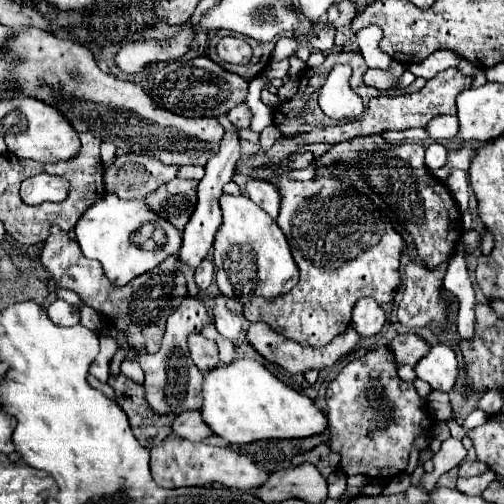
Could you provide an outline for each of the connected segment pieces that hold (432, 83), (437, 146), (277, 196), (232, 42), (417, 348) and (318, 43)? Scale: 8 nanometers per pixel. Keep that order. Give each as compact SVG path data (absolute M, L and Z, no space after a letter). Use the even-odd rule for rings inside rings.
M447 69L443 73L437 73L433 79L429 79L425 83L423 89L413 91L413 93L405 93L405 95L379 95L373 97L369 101L369 109L365 113L363 119L355 119L349 121L345 125L337 125L337 127L327 127L327 129L311 129L309 133L297 133L291 137L279 137L277 141L295 141L295 143L339 143L357 135L371 135L371 133L383 133L389 129L409 129L409 127L425 127L433 117L437 115L456 115L456 99L457 95L465 89L471 87L471 77L461 75L457 69Z
M431 143L425 149L425 165L429 169L441 169L447 163L447 149L441 143Z
M251 179L245 187L251 201L255 201L271 219L277 219L281 209L281 193L275 183L265 179Z
M226 36L217 44L217 55L231 65L247 65L251 61L252 48L243 39Z
M405 333L405 335L397 335L397 337L389 343L389 349L391 349L391 353L393 353L397 365L407 363L407 365L413 367L423 355L429 353L431 345L429 345L425 339L421 339L419 335Z
M321 23L321 31L313 37L315 49L319 49L319 51L331 51L333 49L333 35L335 35L335 29L331 29L325 23Z

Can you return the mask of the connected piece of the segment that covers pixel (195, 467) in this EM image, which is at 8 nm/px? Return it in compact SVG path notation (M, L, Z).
M165 439L161 445L151 449L151 475L157 485L175 489L175 487L193 487L193 485L205 485L205 483L223 483L231 489L243 489L253 491L259 489L269 473L263 469L257 469L253 461L249 461L245 455L223 449L207 443L191 443L187 439Z

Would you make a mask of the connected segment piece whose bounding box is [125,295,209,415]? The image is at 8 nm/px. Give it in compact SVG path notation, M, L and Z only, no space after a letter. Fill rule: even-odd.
M183 297L179 307L175 309L173 315L167 317L167 327L163 333L161 349L157 353L143 354L136 356L134 351L127 352L125 360L137 360L141 369L145 371L145 397L149 407L159 413L159 415L179 415L189 409L199 409L201 407L201 397L199 397L199 387L201 387L201 377L203 373L197 369L197 365L189 357L187 349L187 335L201 331L201 327L209 321L207 309L199 297Z

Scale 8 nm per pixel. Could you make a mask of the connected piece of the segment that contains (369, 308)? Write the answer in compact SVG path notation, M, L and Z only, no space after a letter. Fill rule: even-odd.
M361 297L353 307L351 323L353 323L353 329L357 329L361 337L375 335L385 325L385 311L373 297Z

